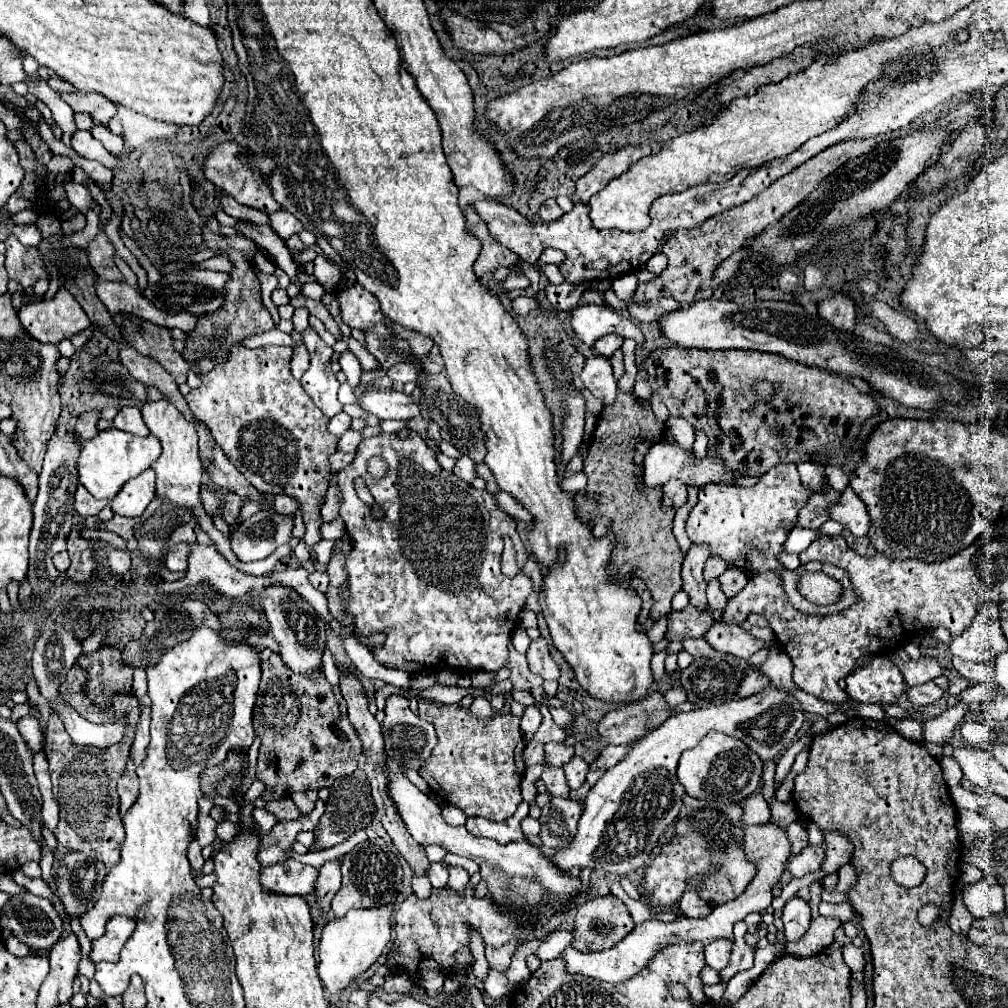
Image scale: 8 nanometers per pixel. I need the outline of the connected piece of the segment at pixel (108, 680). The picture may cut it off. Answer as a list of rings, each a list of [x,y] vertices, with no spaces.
[[[101,646],[93,654],[79,656],[79,666],[89,674],[85,680],[85,694],[95,704],[109,708],[115,694],[131,692],[133,670],[123,664],[121,652],[111,646]]]

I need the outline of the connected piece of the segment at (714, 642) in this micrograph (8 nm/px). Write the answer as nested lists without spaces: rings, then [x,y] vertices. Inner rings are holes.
[[[715,622],[703,634],[703,638],[711,644],[711,648],[725,652],[725,654],[733,654],[743,660],[747,660],[751,654],[755,654],[759,648],[763,648],[761,640],[753,638],[747,630],[743,630],[741,626],[735,626],[735,624]]]

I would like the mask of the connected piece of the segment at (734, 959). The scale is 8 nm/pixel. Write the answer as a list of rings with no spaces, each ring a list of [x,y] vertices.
[[[737,922],[733,932],[735,932],[735,944],[733,944],[731,962],[729,962],[729,966],[719,974],[723,984],[727,984],[737,972],[749,970],[749,968],[753,966],[753,948],[745,942],[745,932],[747,932],[745,922]]]

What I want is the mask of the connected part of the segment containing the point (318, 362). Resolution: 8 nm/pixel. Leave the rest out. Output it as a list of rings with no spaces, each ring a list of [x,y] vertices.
[[[313,328],[303,332],[303,342],[311,356],[311,366],[301,378],[301,386],[313,398],[317,408],[323,412],[325,418],[333,418],[341,412],[341,402],[337,400],[339,380],[331,372],[331,346],[327,346]]]

